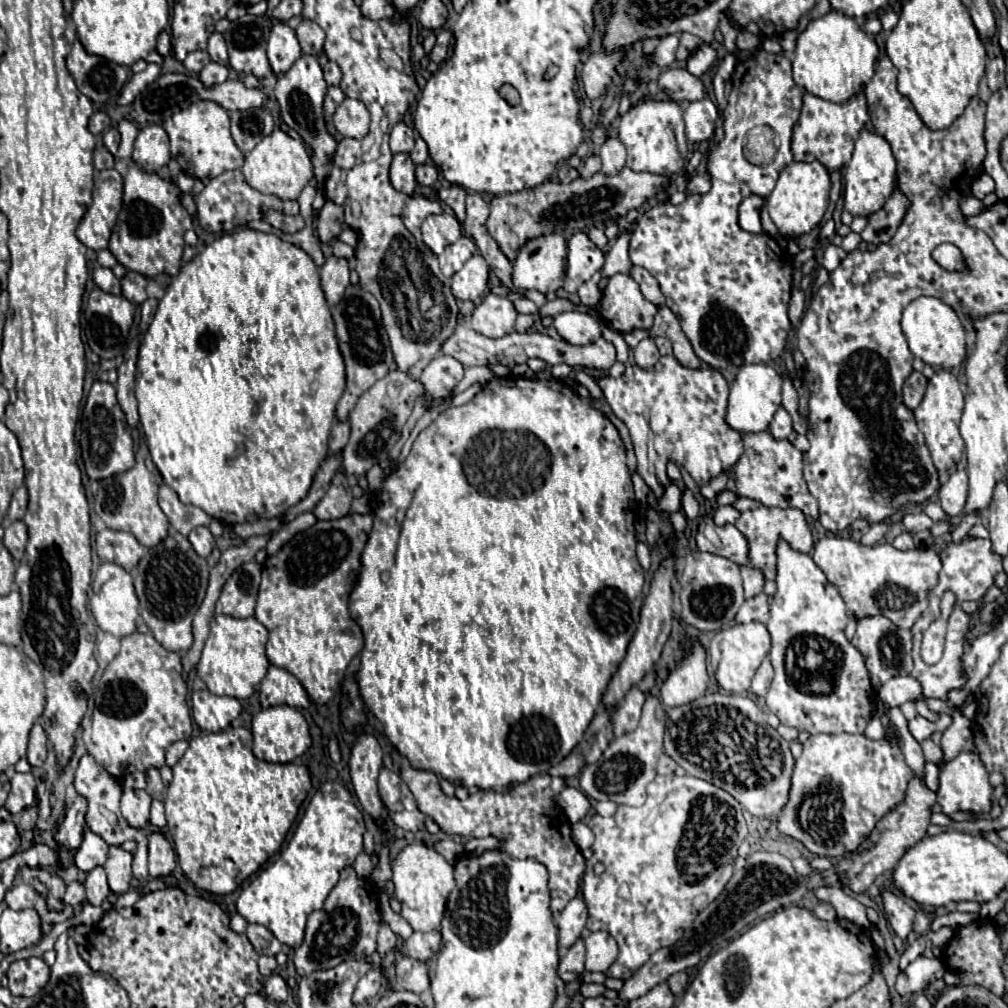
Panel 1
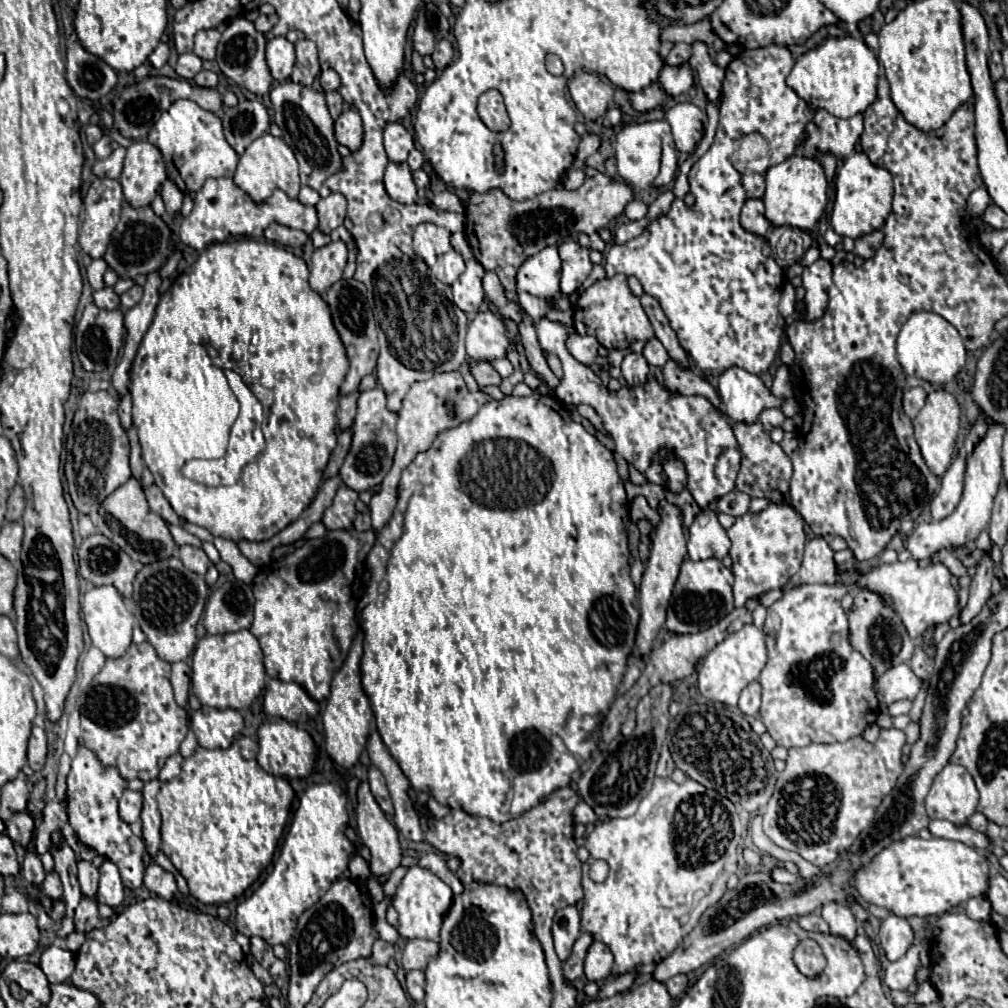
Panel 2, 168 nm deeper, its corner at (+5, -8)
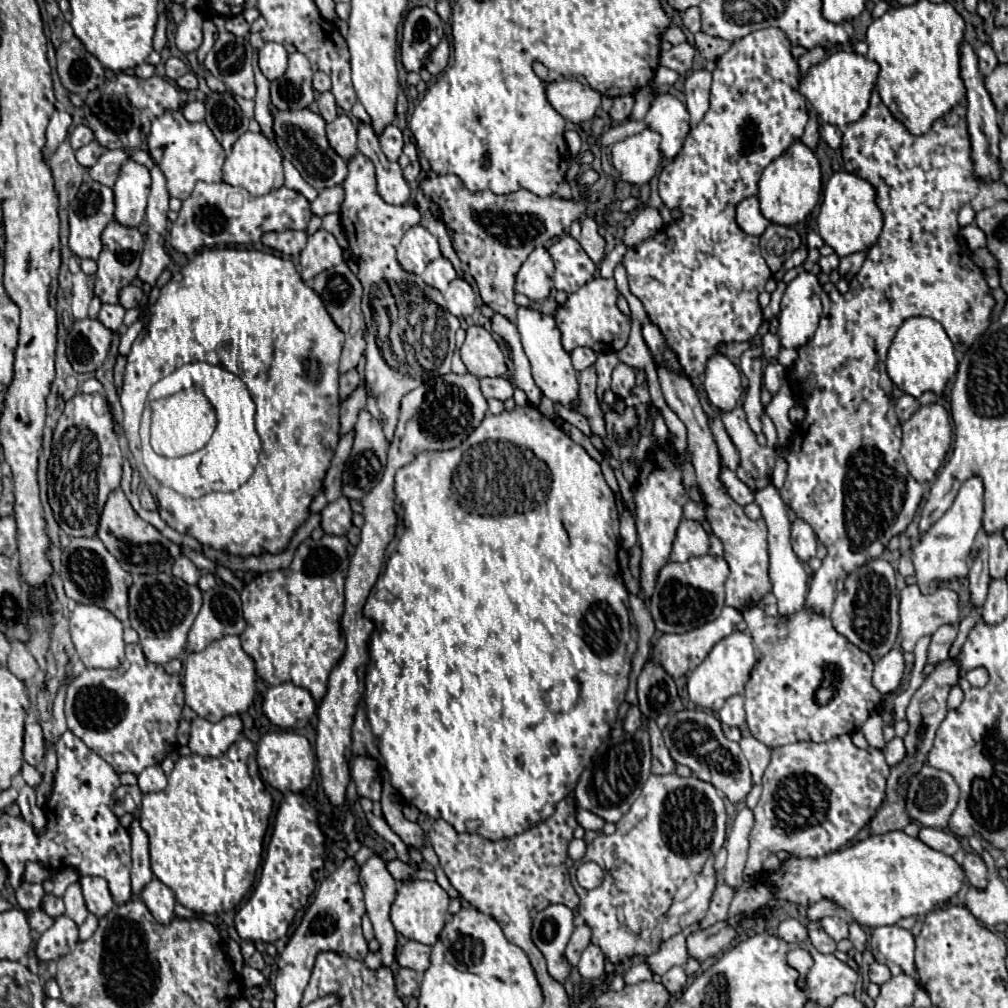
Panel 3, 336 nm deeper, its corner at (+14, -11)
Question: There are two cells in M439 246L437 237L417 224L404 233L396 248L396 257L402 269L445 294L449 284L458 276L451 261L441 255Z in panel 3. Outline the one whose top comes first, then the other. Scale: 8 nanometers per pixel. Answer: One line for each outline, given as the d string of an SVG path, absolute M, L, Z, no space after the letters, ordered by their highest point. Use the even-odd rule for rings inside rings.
M417 224L409 228L401 238L396 248L397 262L406 272L419 277L429 262L442 256L439 246L437 237L421 224Z
M441 256L429 262L423 274L419 276L419 281L438 289L441 294L445 294L449 284L457 277L457 271L451 265L451 261Z

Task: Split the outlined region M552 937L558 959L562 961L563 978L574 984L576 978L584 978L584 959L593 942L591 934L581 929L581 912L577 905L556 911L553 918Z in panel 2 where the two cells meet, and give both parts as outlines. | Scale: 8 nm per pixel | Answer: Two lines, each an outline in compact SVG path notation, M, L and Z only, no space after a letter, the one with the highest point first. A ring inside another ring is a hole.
M577 905L566 906L556 911L552 937L556 954L562 963L570 957L572 947L581 933L581 912L577 909Z
M582 931L581 935L574 943L570 957L564 961L562 966L563 978L566 979L567 983L574 984L576 978L584 978L584 959L586 957L587 950L591 946L593 938L591 934L587 934L586 931Z

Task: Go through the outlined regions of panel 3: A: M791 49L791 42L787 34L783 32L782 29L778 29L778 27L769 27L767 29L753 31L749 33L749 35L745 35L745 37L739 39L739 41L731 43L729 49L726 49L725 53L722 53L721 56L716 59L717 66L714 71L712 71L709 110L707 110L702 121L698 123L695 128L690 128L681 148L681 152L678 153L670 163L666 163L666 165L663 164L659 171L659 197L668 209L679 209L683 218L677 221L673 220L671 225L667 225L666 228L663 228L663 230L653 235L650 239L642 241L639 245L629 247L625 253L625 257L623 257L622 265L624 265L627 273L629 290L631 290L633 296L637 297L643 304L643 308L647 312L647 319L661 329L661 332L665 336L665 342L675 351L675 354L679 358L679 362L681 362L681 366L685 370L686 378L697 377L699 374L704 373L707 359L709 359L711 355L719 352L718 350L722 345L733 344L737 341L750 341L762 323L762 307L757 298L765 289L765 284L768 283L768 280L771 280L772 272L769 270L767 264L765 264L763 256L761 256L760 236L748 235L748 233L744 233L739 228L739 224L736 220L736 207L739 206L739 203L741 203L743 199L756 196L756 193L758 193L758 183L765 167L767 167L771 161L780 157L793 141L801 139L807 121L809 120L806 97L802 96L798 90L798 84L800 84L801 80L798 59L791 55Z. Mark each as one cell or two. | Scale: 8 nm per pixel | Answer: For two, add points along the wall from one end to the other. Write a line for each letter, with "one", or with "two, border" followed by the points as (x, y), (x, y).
A: one

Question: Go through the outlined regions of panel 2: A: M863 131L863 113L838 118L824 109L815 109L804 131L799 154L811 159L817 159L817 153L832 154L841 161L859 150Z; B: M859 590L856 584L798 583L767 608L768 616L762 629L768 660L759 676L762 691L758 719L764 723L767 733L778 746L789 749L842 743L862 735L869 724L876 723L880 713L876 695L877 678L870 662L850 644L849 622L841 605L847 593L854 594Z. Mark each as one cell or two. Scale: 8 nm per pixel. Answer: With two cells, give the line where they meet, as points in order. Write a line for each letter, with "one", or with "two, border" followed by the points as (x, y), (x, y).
A: one
B: one

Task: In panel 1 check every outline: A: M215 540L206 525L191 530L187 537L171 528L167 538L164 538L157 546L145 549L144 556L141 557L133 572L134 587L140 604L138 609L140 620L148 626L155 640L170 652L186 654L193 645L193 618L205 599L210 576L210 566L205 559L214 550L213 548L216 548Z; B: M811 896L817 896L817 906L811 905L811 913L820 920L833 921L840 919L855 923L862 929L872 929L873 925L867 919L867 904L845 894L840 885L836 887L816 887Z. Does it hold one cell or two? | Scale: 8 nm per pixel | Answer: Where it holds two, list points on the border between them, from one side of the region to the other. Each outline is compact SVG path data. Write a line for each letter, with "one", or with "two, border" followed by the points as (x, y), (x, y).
A: two, border (185, 537), (192, 548), (204, 559)
B: two, border (817, 902), (822, 900), (828, 903), (833, 908), (837, 918)

